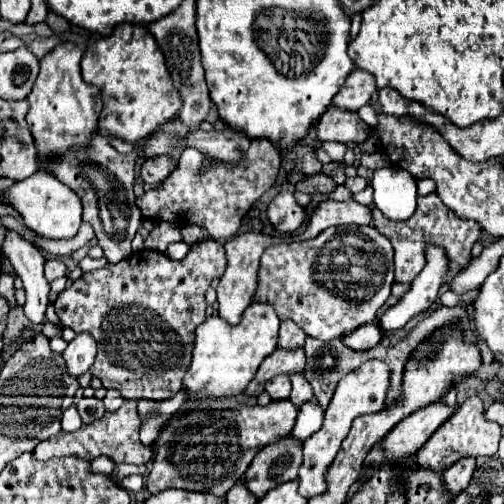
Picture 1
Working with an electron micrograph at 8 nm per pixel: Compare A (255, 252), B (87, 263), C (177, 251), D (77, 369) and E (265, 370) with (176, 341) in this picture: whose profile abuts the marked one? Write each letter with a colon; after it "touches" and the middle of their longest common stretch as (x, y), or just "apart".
A: touches (226, 259)
B: touches (96, 269)
C: touches (175, 259)
D: touches (96, 346)
E: apart

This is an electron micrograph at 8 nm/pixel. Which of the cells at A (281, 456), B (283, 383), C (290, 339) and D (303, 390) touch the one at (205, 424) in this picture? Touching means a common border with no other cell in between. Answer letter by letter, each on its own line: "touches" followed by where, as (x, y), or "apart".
A: touches (261, 450)
B: touches (280, 399)
C: apart
D: touches (293, 403)

